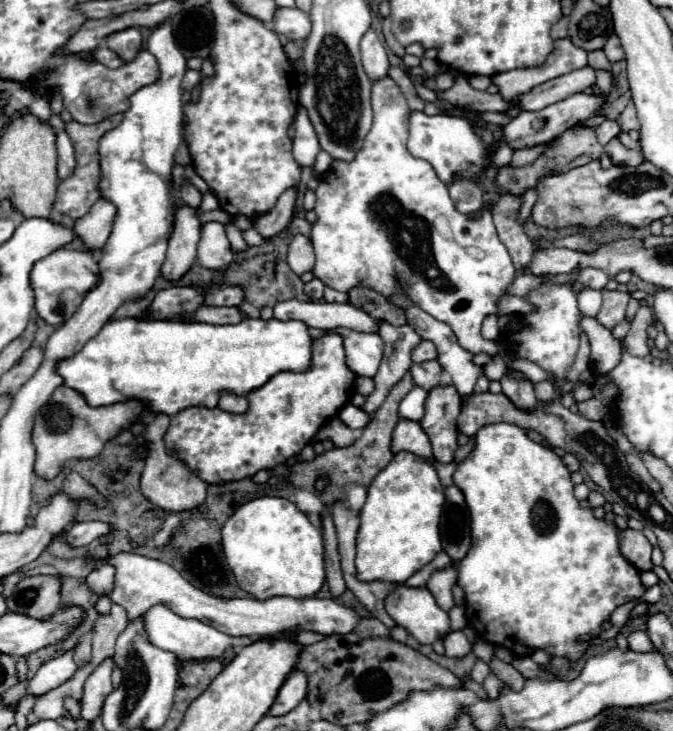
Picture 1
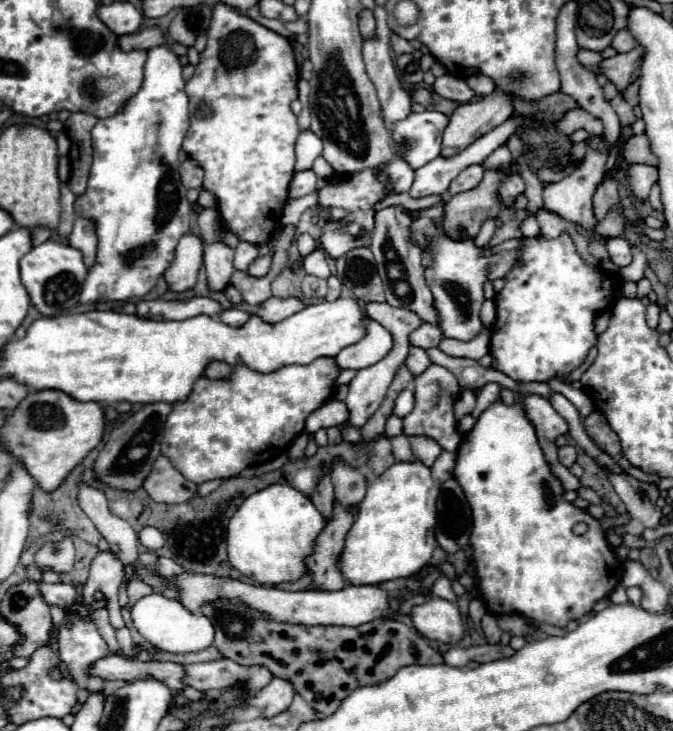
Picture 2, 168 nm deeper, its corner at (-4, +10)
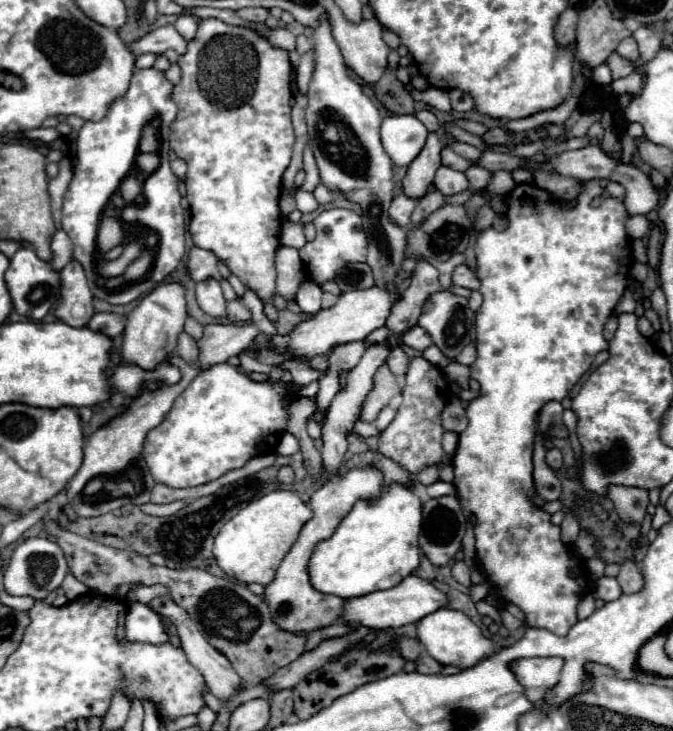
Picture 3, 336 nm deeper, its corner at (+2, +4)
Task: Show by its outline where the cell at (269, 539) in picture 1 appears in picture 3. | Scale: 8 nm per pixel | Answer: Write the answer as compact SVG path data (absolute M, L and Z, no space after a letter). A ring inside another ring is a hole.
M286 490L268 492L252 500L242 508L232 520L228 520L214 540L214 556L218 566L236 580L244 584L258 582L268 586L274 576L280 560L288 554L292 544L298 540L300 528L312 518L312 510L294 494Z

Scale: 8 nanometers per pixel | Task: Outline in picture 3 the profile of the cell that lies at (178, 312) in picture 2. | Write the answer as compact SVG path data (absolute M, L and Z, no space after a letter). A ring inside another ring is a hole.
M102 312L102 314L94 314L92 320L88 322L88 328L98 330L106 336L120 336L126 328L126 316L124 314L112 314L112 312Z

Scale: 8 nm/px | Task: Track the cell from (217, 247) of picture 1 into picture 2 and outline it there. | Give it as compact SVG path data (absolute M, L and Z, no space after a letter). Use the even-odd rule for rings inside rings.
M222 242L204 246L204 268L210 292L224 292L230 284L230 276L234 272L232 258L234 250L224 246Z

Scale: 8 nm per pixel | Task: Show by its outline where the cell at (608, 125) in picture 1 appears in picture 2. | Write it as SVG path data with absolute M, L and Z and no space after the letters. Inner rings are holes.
M582 108L568 110L558 122L554 122L554 128L562 134L568 134L568 136L572 132L580 130L580 128L584 128L590 136L600 136L602 134L602 122L598 122L598 118L584 112Z

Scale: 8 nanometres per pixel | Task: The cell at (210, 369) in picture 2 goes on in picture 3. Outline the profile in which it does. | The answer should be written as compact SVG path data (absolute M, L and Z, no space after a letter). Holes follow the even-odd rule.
M182 332L178 336L178 348L176 348L176 354L182 356L188 364L192 364L194 368L200 368L200 360L198 360L198 354L200 354L200 348L196 344L196 340L192 336L188 336L186 332Z

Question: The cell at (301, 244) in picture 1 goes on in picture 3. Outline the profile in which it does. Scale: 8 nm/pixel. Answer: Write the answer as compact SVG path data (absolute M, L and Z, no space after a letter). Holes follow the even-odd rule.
M284 222L282 224L282 232L280 232L280 244L300 250L306 244L306 238L304 238L304 232L302 232L302 224Z

